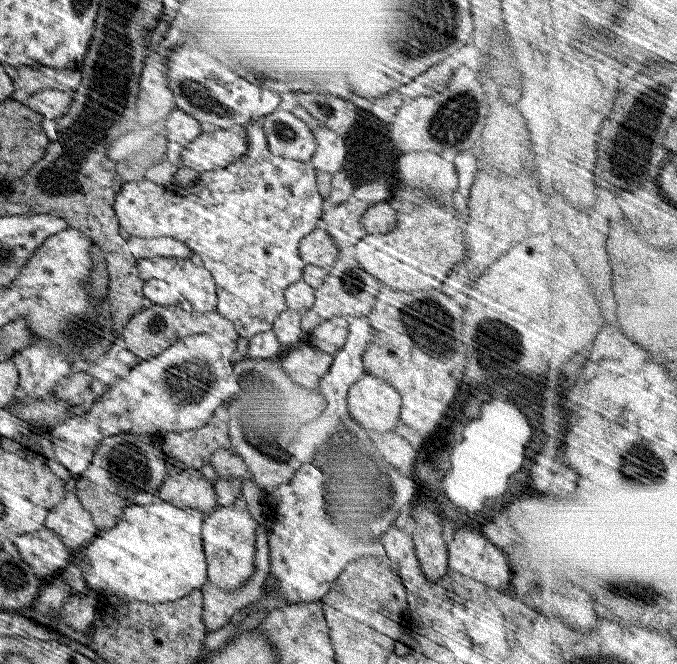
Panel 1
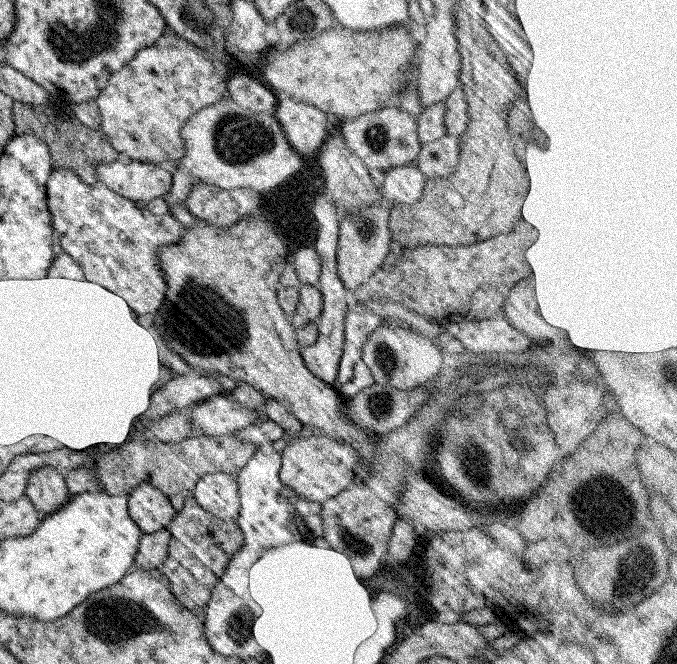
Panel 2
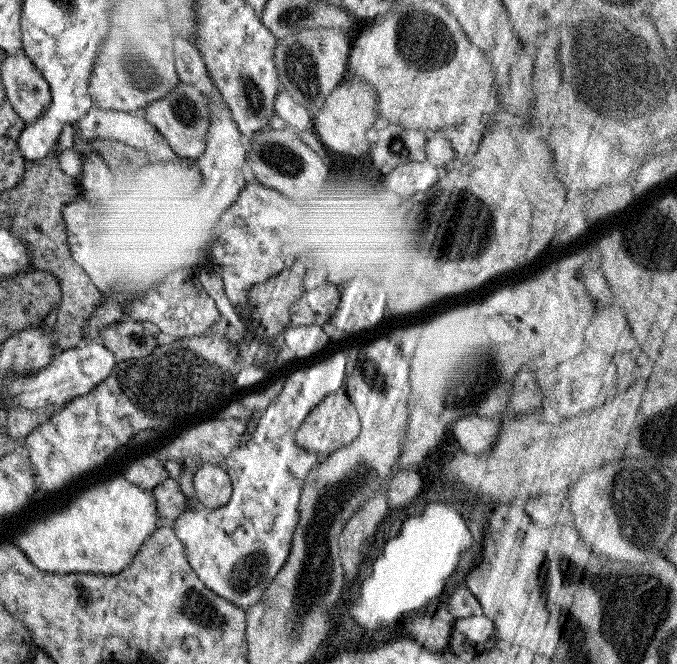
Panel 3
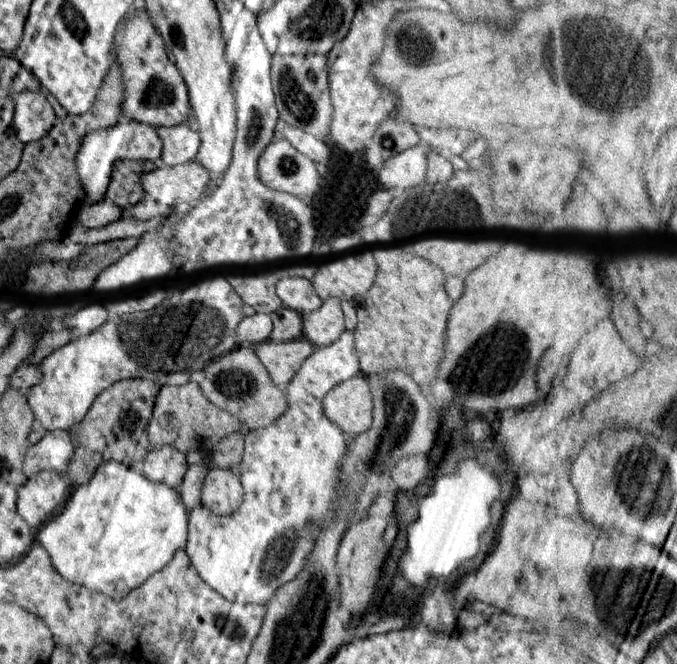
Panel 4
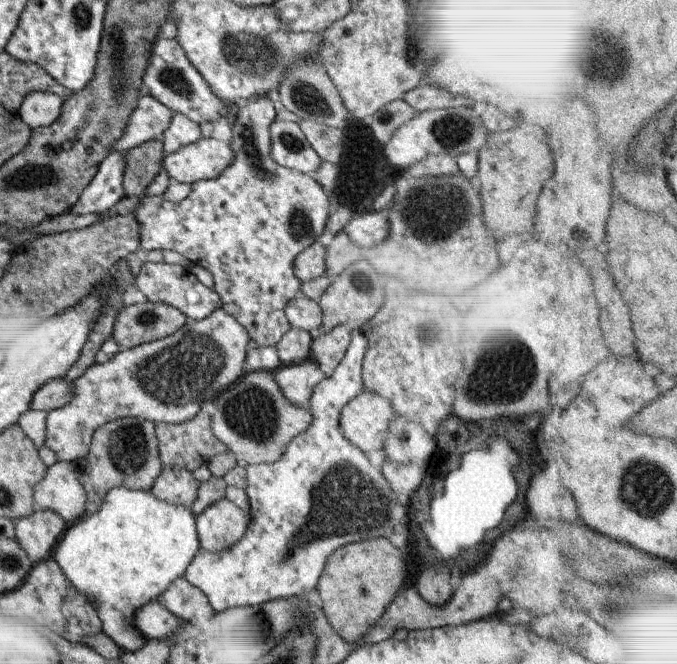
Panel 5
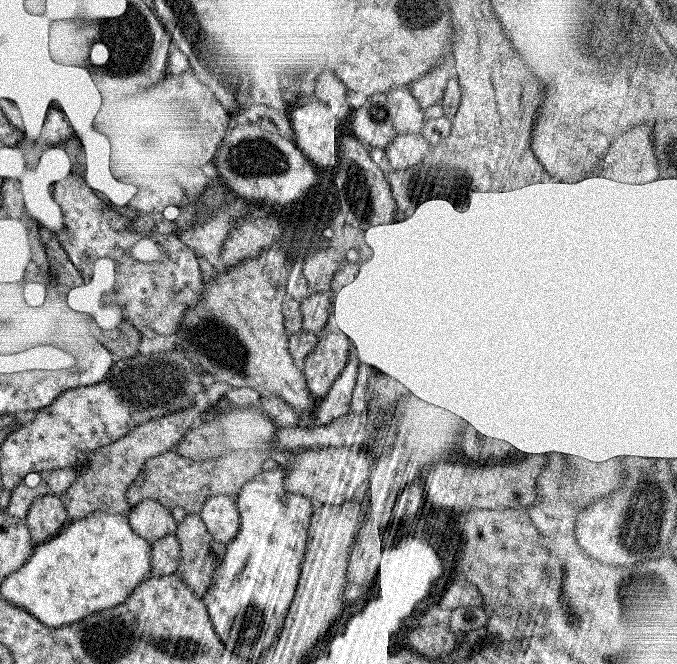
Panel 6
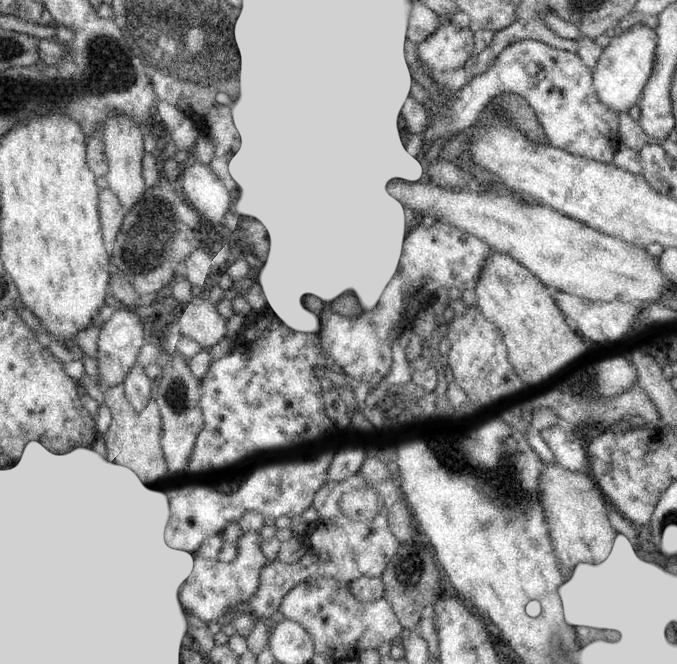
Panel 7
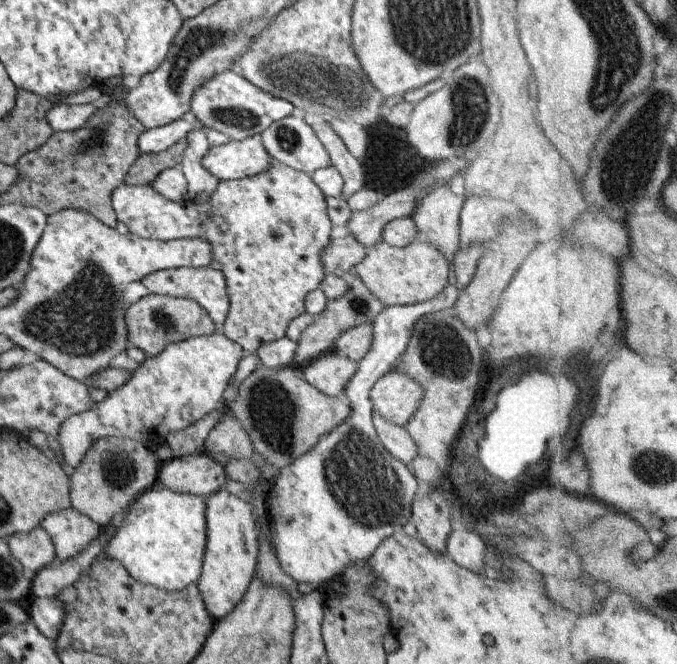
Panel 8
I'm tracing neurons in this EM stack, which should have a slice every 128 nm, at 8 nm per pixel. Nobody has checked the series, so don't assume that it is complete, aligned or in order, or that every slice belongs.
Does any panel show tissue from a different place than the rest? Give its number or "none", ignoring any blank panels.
7

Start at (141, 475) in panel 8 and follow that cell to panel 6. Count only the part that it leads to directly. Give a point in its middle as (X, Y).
(101, 485)

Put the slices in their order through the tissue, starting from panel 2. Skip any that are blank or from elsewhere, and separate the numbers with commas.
2, 6, 3, 4, 5, 1, 8

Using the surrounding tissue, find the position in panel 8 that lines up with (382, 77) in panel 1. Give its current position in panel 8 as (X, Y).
(389, 86)

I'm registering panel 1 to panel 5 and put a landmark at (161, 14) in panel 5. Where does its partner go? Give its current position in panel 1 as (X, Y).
(154, 5)

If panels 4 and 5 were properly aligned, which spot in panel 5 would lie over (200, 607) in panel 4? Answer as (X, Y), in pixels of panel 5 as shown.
(201, 617)

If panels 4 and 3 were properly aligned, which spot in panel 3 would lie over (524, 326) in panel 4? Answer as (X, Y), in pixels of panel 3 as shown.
(513, 333)

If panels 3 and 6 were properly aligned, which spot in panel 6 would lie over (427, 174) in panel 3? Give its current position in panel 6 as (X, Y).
(417, 138)

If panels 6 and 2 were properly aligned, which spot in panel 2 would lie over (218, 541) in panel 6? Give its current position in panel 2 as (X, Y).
(217, 523)

